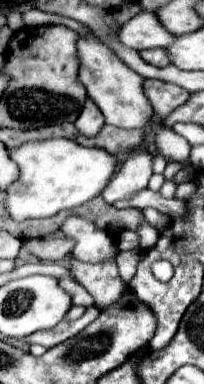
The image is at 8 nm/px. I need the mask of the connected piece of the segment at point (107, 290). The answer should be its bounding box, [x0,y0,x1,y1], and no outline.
[70,256,126,308]

